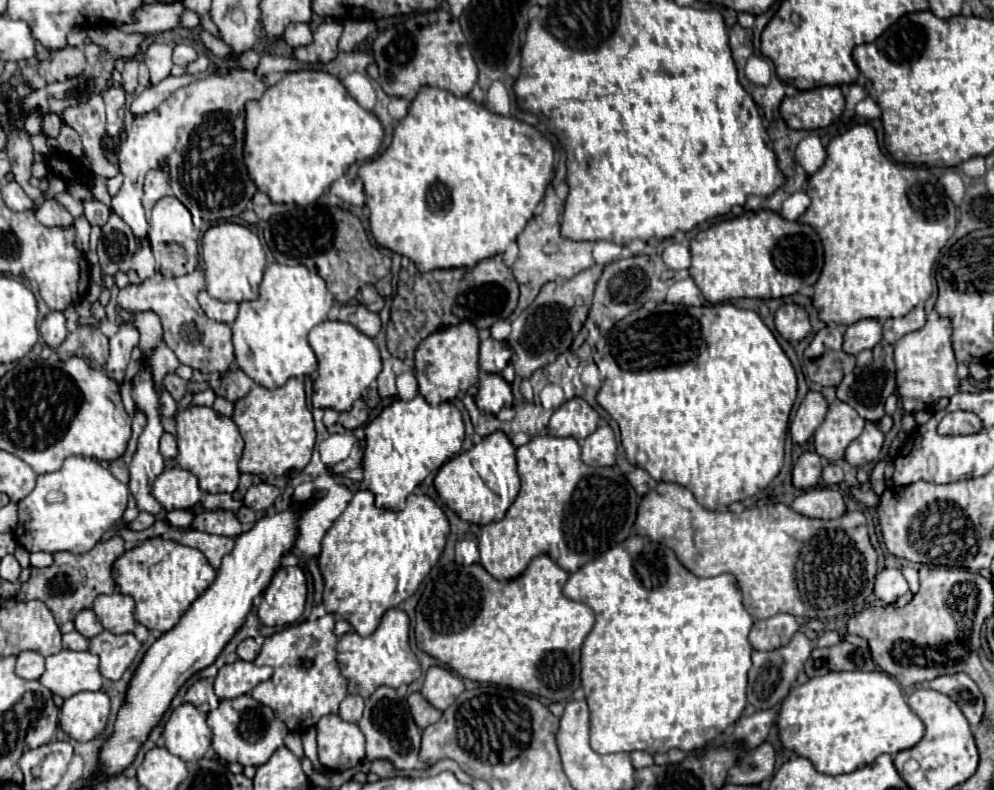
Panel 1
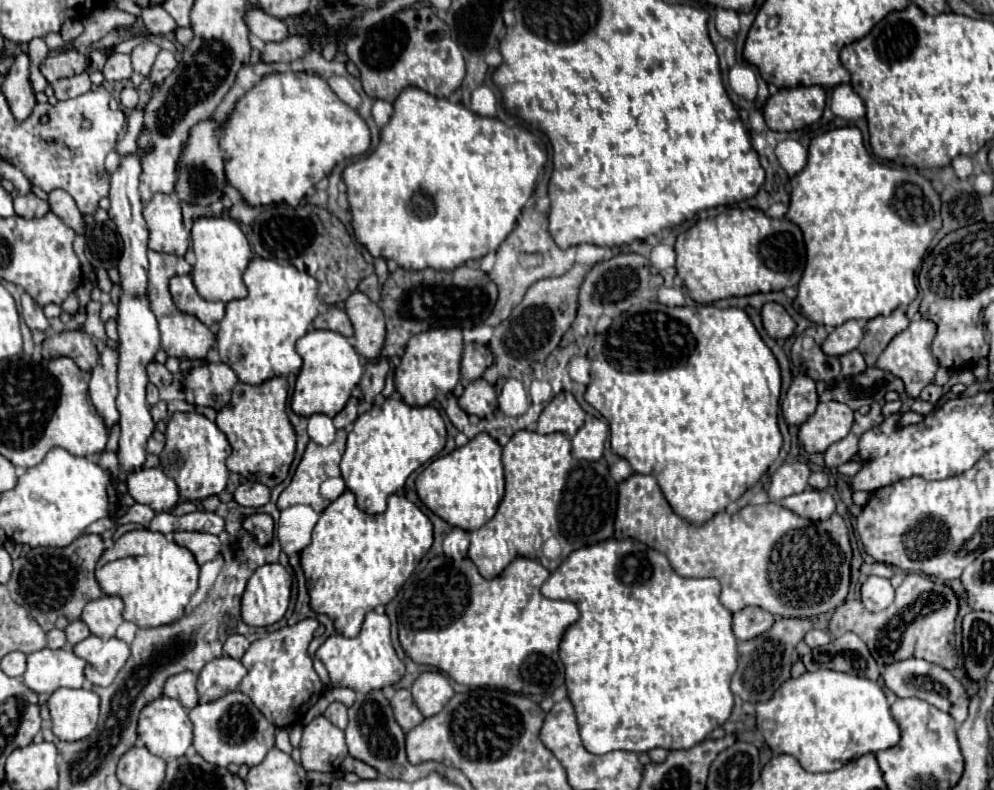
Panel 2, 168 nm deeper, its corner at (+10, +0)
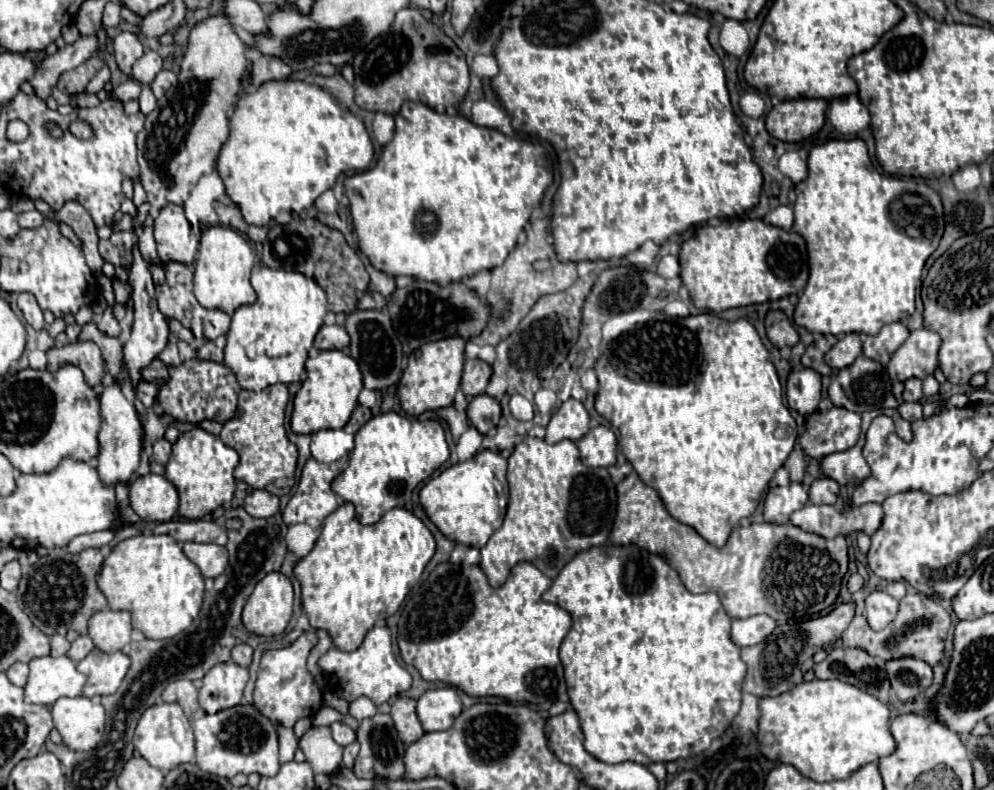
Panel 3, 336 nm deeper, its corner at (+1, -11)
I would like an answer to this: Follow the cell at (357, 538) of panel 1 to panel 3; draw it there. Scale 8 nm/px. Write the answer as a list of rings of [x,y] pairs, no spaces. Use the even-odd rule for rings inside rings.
[[[345,502],[325,518],[325,524],[313,550],[305,558],[301,558],[293,568],[293,574],[301,584],[301,606],[309,618],[311,628],[327,630],[329,636],[333,638],[333,644],[343,652],[357,650],[367,630],[379,620],[379,616],[383,616],[383,610],[385,618],[399,610],[401,602],[405,600],[409,590],[417,584],[423,568],[427,566],[433,554],[435,554],[435,540],[431,532],[409,510],[393,508],[377,524],[363,526],[355,518],[353,504]]]

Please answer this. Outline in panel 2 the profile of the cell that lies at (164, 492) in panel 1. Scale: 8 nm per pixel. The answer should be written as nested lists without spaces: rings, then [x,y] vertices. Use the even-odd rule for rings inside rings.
[[[160,467],[140,469],[126,479],[128,493],[136,503],[144,503],[152,507],[156,513],[172,511],[180,503],[180,491],[168,475]]]

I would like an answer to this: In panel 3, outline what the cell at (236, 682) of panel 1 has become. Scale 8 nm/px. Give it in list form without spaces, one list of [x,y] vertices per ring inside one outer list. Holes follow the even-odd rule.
[[[223,662],[213,666],[203,676],[203,686],[199,690],[199,706],[207,714],[239,706],[247,680],[249,680],[247,668],[235,662]]]

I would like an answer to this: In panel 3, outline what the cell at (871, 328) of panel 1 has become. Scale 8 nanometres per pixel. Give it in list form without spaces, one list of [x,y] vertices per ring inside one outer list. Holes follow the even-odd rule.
[[[845,334],[827,354],[825,354],[825,364],[829,364],[831,368],[845,368],[849,364],[853,364],[853,360],[857,356],[861,356],[863,348],[861,348],[861,338],[859,334]]]

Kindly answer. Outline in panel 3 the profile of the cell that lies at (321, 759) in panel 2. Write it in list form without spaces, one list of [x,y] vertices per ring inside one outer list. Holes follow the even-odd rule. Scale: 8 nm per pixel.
[[[329,726],[309,728],[299,740],[299,748],[315,774],[333,774],[341,766],[343,748],[333,740]]]

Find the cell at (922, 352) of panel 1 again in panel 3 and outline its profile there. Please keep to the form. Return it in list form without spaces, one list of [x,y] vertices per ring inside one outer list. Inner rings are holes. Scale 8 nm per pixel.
[[[919,328],[909,334],[909,338],[895,350],[887,364],[887,372],[891,380],[905,382],[907,378],[925,378],[933,374],[937,368],[937,350],[939,350],[941,338],[937,332]]]

